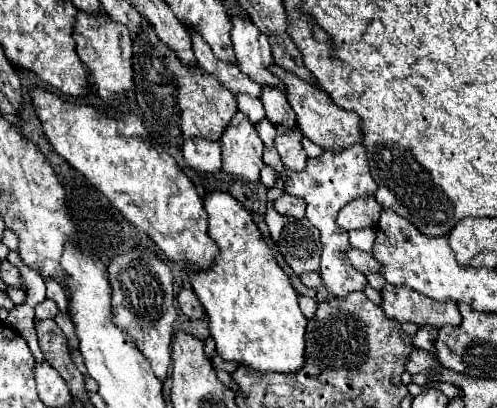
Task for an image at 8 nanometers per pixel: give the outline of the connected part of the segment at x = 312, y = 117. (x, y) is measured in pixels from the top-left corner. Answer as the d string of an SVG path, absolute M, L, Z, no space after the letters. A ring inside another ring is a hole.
M272 64L270 72L274 72L274 76L278 76L282 80L282 84L286 86L286 98L288 98L292 110L296 112L298 128L308 140L312 140L312 142L320 144L324 150L332 150L332 152L348 148L348 146L354 146L354 144L358 144L362 140L358 114L342 110L340 106L336 106L332 102L332 98L322 88L318 88L312 82L306 82L306 80L294 76L292 72L286 72L278 64Z

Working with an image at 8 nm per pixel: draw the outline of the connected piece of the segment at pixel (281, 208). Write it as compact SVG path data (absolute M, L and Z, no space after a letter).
M282 194L280 198L274 200L274 208L282 216L292 216L292 218L304 218L304 202L302 198L296 198L292 194Z

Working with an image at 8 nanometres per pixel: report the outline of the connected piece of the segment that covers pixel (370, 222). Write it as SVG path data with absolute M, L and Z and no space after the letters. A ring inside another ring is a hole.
M374 196L370 198L356 198L348 202L338 212L338 226L344 230L358 230L358 228L376 228L380 218L382 206L376 202Z

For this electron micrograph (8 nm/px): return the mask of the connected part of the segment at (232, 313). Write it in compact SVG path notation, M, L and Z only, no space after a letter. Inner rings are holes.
M210 192L204 196L204 208L208 212L208 236L218 246L218 256L208 270L196 270L186 266L186 274L194 294L204 306L210 320L210 336L216 340L216 350L224 360L244 362L258 372L298 372L304 364L304 328L306 316L298 306L298 294L292 288L286 272L278 266L272 250L262 240L250 212L236 202L228 192Z

